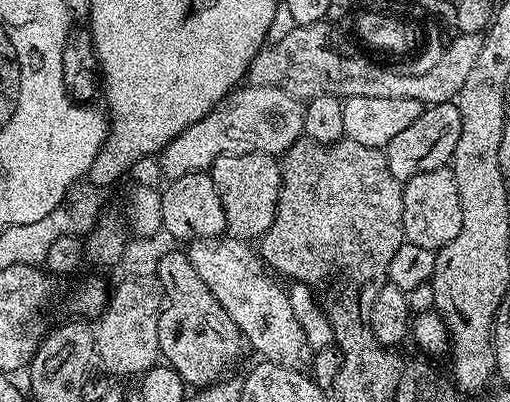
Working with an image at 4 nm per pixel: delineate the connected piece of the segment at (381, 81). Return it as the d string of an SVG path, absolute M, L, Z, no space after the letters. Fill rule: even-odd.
M324 22L295 26L283 41L266 46L253 58L248 82L254 87L278 87L302 101L317 95L335 95L342 101L351 97L399 97L419 101L422 105L448 103L456 100L459 89L463 89L463 81L471 74L471 65L475 65L475 57L479 57L482 41L481 35L458 34L457 39L448 40L439 61L427 73L408 75L369 59L332 51L329 48L330 28L325 26Z

